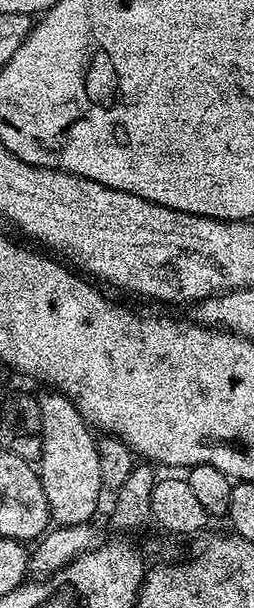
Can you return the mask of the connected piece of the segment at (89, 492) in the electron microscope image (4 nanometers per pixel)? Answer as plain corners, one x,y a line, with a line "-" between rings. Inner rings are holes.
47,391
39,397
39,406
43,420
43,442
37,472
49,503
52,522
56,526
88,523
99,505
99,496
105,493
96,438
91,438
92,430
65,394

